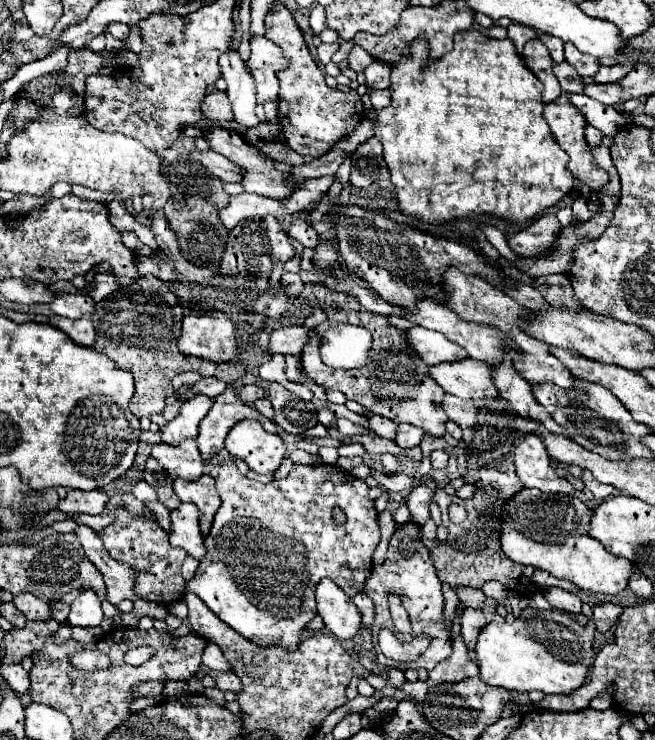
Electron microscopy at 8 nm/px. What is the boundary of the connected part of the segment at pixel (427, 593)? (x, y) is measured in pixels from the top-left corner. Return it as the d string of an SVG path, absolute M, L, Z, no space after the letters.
M414 522L408 524L400 524L396 526L392 538L390 538L390 548L388 548L388 556L382 564L374 566L372 576L366 582L366 594L372 598L374 606L376 606L376 624L372 626L372 634L374 638L378 636L378 630L382 628L392 628L392 620L388 616L388 600L386 594L394 592L402 598L404 608L410 614L410 622L412 622L412 636L406 636L406 640L412 640L418 634L428 634L432 638L430 646L437 646L437 650L426 650L414 664L398 664L390 658L386 658L382 652L378 652L378 662L390 668L426 668L432 670L438 662L448 658L452 652L452 642L450 642L450 634L444 628L444 616L442 616L442 608L444 608L444 598L442 598L442 590L440 590L440 578L436 574L436 568L432 566L430 560L430 552L422 542L422 528L416 526Z

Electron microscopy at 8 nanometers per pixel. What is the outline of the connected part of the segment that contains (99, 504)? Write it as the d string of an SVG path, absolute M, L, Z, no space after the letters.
M68 490L68 496L60 500L58 510L64 514L74 514L74 512L82 512L82 514L102 514L104 506L108 502L108 496L100 490Z

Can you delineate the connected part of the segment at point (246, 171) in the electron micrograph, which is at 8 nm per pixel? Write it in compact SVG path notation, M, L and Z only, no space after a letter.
M214 128L214 130L204 130L202 136L210 144L210 150L226 156L242 170L242 174L244 174L242 186L246 192L256 192L260 196L268 196L268 198L276 198L276 200L284 202L286 198L292 196L292 192L298 190L300 184L292 182L292 178L288 178L288 174L292 174L294 166L278 162L278 160L270 160L270 156L262 154L260 148L256 148L254 144L248 144L242 134L232 132L232 130L224 130L224 128Z

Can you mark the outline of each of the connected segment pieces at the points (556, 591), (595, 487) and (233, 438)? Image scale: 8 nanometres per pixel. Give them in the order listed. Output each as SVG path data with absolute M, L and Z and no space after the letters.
M546 588L544 596L552 604L552 608L556 608L556 610L574 612L574 614L580 614L580 610L582 610L582 600L576 594L566 592L562 588Z
M584 470L582 472L582 482L586 484L586 488L594 494L594 498L598 500L598 502L602 502L602 500L606 500L610 494L612 494L612 486L608 486L608 484L602 484L602 482L596 482L596 478L592 478L592 474L588 474L588 470Z
M258 420L238 422L226 438L226 450L232 456L242 458L258 474L278 470L286 456L286 446L280 434L268 432Z

